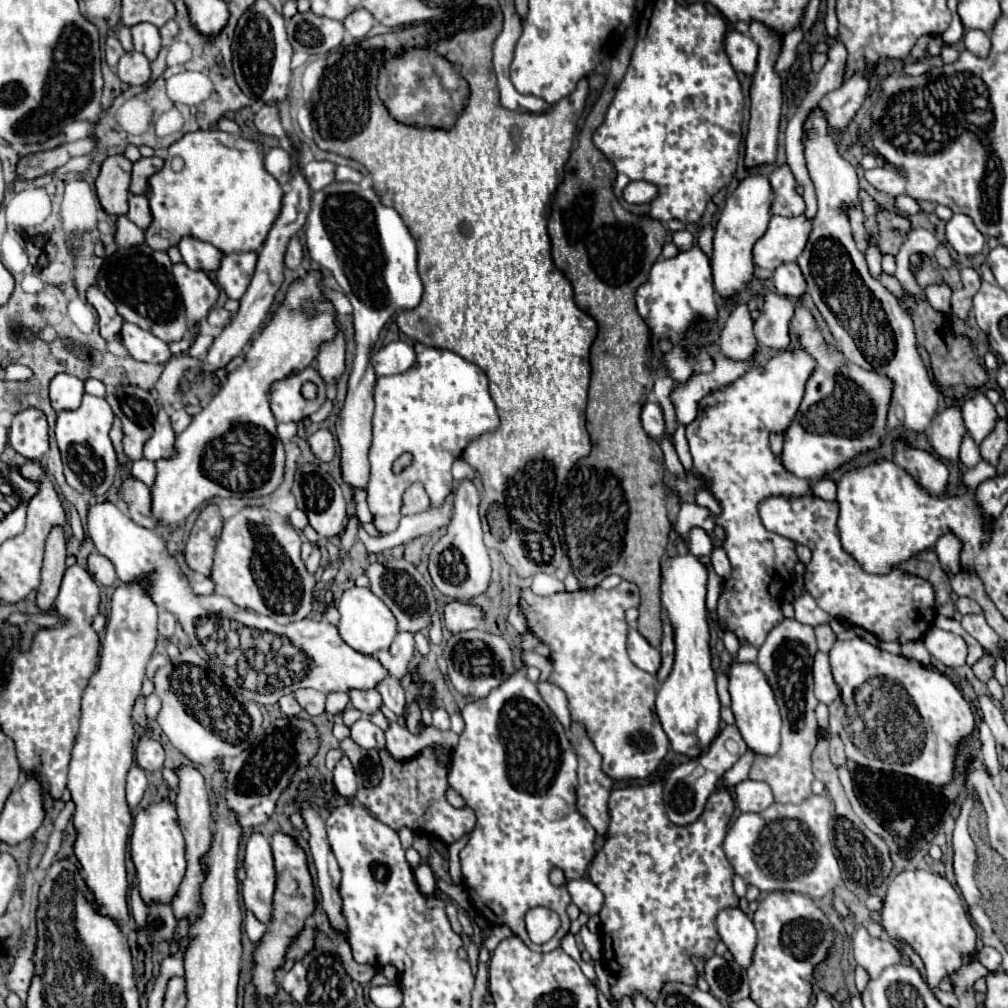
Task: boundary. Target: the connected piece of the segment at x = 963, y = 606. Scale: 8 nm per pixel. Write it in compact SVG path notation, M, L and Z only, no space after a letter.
M960 597L958 603L956 603L956 609L962 615L966 615L966 613L982 613L982 607L974 599L968 599L968 597Z

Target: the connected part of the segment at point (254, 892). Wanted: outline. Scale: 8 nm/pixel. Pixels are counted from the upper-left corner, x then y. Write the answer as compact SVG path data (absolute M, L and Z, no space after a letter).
M254 833L246 843L246 879L242 881L242 901L248 911L264 925L272 919L272 895L276 889L276 871L270 843Z

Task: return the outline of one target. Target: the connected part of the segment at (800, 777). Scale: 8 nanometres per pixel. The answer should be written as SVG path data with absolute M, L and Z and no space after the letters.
M784 619L774 627L764 645L758 649L760 671L768 677L772 685L776 703L782 715L782 745L774 757L758 755L750 769L750 779L764 781L770 785L776 803L800 803L812 797L812 751L818 741L818 723L816 723L816 697L812 685L812 661L816 655L814 629L802 625L796 619Z

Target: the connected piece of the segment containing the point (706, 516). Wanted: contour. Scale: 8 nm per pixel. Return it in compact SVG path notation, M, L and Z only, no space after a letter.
M684 503L680 507L680 513L676 517L674 523L674 531L680 535L682 541L688 539L688 529L700 527L704 529L708 535L714 535L714 517L710 515L708 509L696 505L696 503Z

